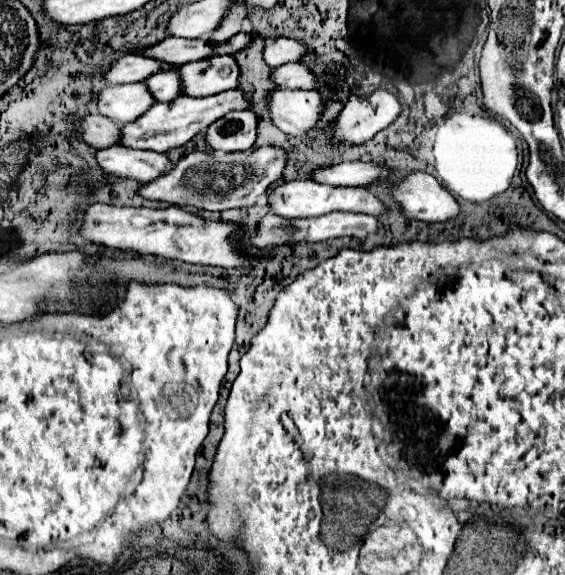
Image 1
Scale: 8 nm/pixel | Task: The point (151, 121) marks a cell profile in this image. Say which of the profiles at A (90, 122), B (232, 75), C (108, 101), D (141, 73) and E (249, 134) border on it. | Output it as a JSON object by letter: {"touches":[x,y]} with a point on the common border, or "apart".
{"A":{"touches":[121,133]},"B":{"touches":[211,94]},"C":{"touches":[140,116]},"D":"apart","E":{"touches":[226,114]}}

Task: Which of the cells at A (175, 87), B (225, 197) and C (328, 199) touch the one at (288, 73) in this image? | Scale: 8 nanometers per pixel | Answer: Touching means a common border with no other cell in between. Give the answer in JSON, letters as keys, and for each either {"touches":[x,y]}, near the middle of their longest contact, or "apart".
{"A":"apart","B":"apart","C":"apart"}

